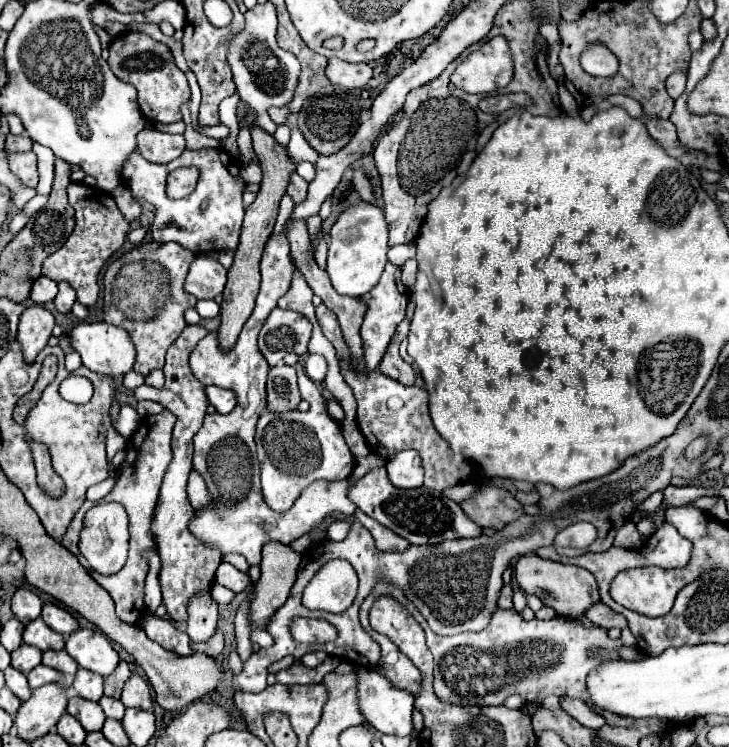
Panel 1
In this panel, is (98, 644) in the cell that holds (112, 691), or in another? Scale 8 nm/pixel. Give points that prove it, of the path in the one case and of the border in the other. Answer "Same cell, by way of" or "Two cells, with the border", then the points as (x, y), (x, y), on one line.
Two cells, with the border (104, 678), (107, 677), (107, 675), (111, 675), (111, 673), (115, 671), (120, 661)

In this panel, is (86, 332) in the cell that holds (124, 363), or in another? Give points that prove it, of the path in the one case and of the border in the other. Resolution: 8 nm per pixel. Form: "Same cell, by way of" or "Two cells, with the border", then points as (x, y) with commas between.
Same cell, by way of (101, 340)

